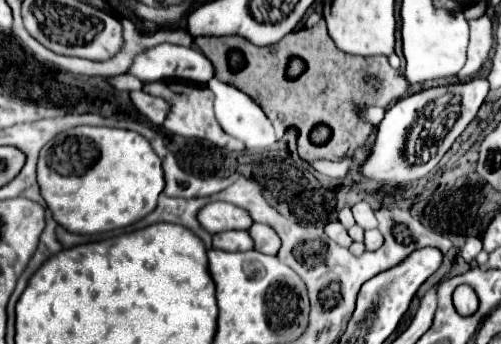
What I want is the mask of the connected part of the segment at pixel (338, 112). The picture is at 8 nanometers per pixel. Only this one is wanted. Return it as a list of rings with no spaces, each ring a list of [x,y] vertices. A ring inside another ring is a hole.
[[[323,19],[311,29],[301,29],[285,35],[281,43],[275,43],[273,47],[253,47],[249,41],[239,37],[197,37],[195,45],[203,51],[203,55],[209,57],[209,61],[213,61],[217,79],[241,89],[265,111],[275,127],[277,137],[283,137],[287,125],[297,129],[297,149],[305,161],[349,159],[353,151],[363,145],[373,131],[373,127],[357,119],[357,115],[353,113],[353,105],[375,103],[381,107],[389,107],[407,91],[407,81],[399,71],[389,67],[387,57],[355,57],[349,53],[341,53],[329,37]],[[231,51],[237,51],[243,57],[241,69],[229,67]],[[295,55],[307,63],[307,69],[301,77],[289,79],[285,71],[289,59]],[[369,75],[373,75],[381,83],[379,89],[365,83],[365,77]],[[321,123],[331,129],[331,139],[325,145],[313,145],[309,141],[309,133],[315,125]]]

